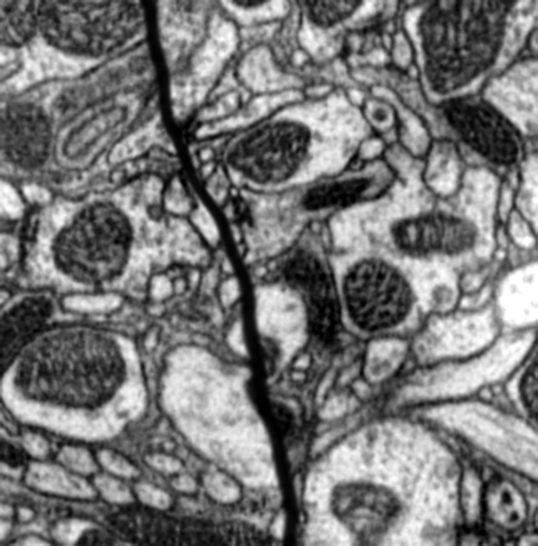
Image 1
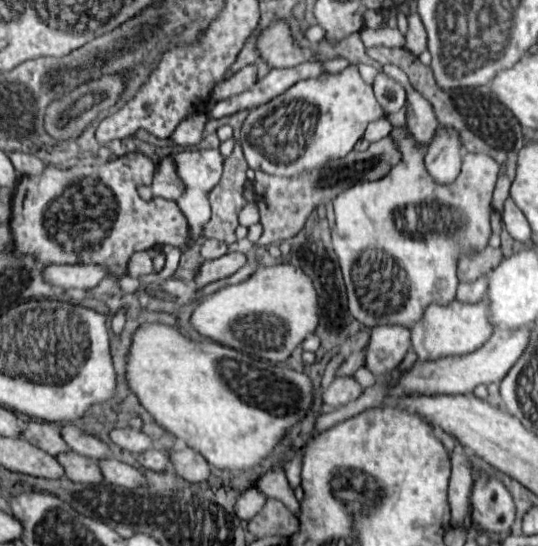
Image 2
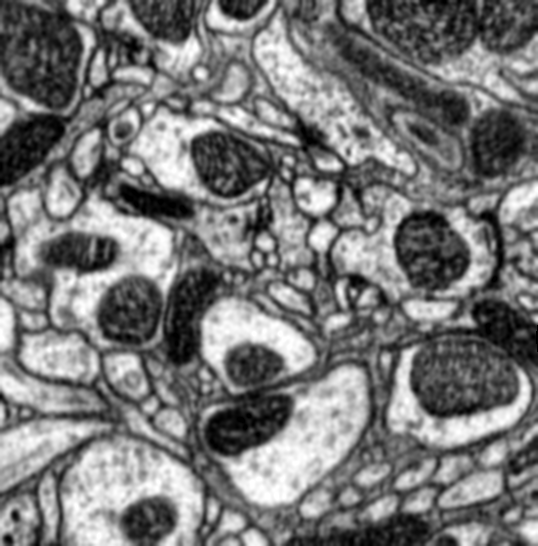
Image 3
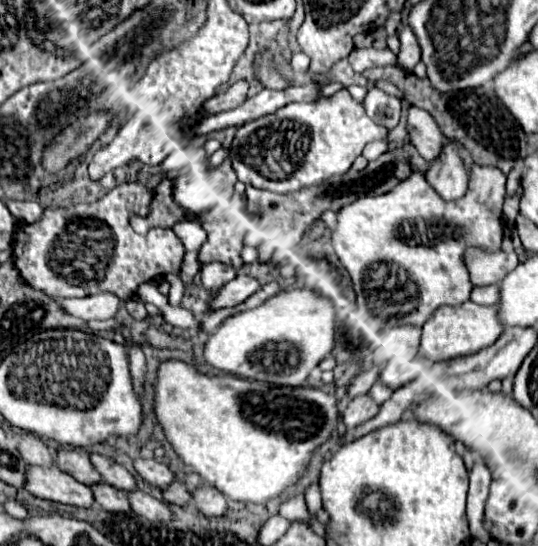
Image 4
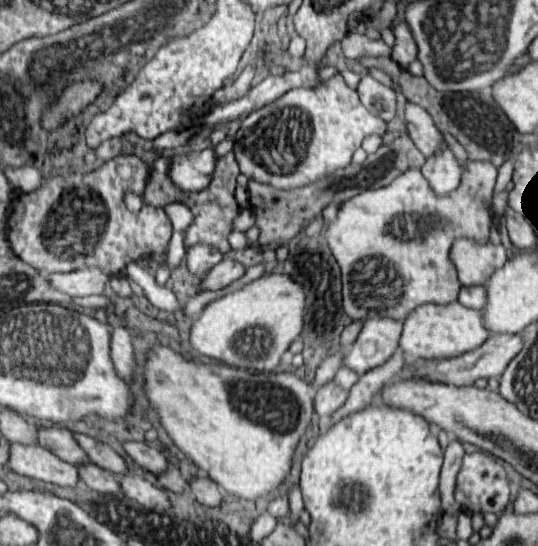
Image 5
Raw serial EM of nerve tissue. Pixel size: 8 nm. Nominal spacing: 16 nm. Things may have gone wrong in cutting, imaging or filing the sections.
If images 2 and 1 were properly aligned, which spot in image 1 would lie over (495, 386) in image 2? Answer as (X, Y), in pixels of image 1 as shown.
(500, 387)

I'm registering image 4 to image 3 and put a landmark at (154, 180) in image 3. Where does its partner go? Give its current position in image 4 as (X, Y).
(353, 164)

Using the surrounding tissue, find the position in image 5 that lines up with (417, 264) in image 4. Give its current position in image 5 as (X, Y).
(406, 259)

